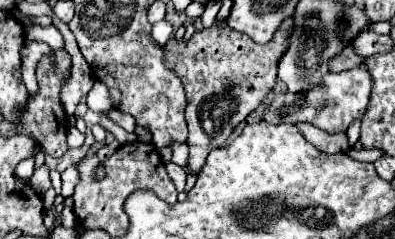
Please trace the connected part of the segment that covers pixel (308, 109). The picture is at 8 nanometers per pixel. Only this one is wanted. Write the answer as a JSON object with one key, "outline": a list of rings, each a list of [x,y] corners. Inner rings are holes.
{"outline":[[[366,65],[342,71],[342,73],[328,73],[324,75],[324,83],[320,87],[312,87],[312,91],[300,93],[280,93],[272,99],[272,103],[264,109],[262,121],[266,123],[312,123],[314,127],[326,131],[326,133],[342,133],[350,127],[352,121],[362,119],[364,111],[370,103],[370,91],[372,91],[372,77],[368,75]]]}

